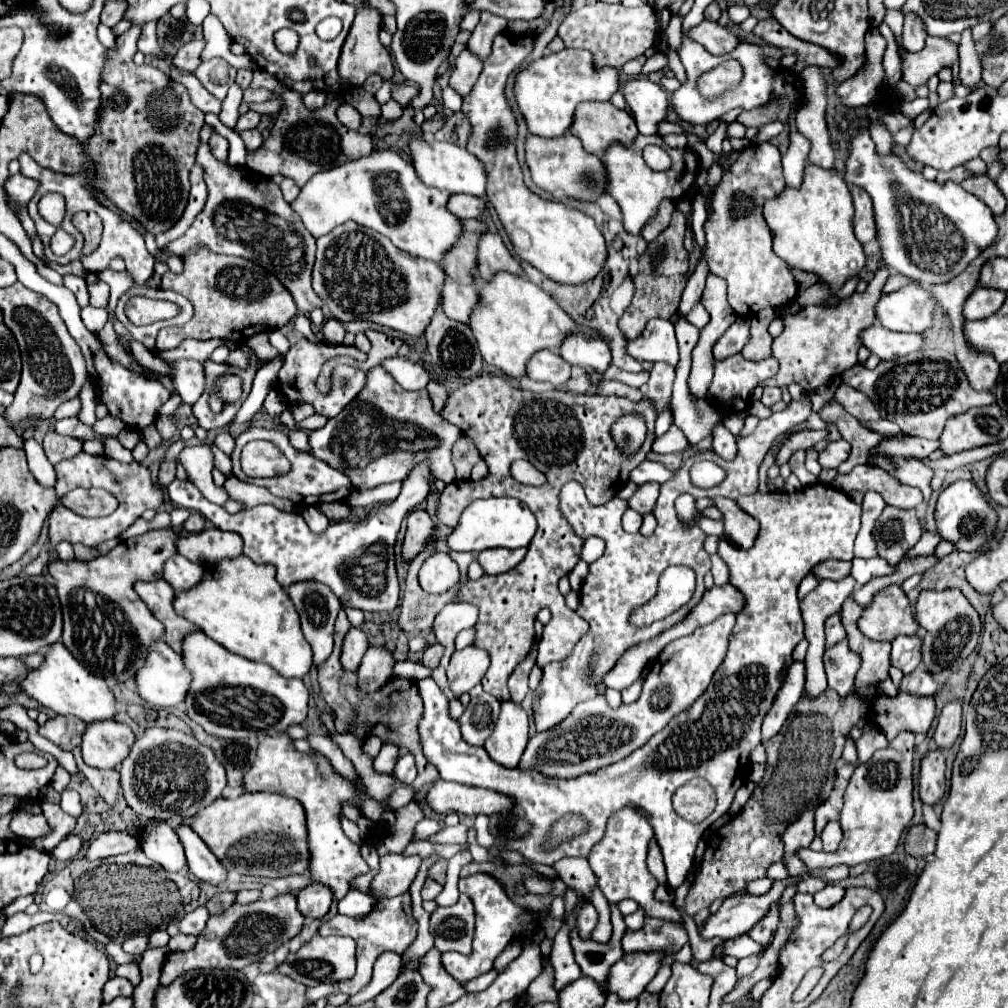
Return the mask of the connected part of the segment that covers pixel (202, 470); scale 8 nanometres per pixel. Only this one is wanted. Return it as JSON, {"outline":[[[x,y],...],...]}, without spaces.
{"outline":[[[191,446],[179,454],[179,462],[187,472],[187,480],[199,488],[199,492],[213,504],[223,506],[229,500],[225,488],[217,488],[211,478],[213,450],[209,446]]]}

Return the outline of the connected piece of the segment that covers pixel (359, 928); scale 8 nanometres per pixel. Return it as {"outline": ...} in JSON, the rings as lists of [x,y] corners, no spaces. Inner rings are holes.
{"outline":[[[405,892],[403,896],[395,896],[391,900],[377,900],[373,910],[365,918],[349,918],[349,916],[337,914],[335,918],[331,918],[319,926],[319,934],[321,936],[343,934],[343,936],[351,936],[357,942],[357,972],[351,980],[339,982],[341,992],[357,994],[363,986],[369,984],[373,964],[381,952],[393,950],[397,954],[403,954],[411,946],[411,942],[417,938],[417,924],[411,914],[411,894]]]}

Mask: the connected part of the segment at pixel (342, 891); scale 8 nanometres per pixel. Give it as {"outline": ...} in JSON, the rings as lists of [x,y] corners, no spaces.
{"outline":[[[287,734],[267,736],[257,750],[257,760],[253,762],[251,770],[245,776],[245,788],[249,792],[277,792],[287,798],[295,798],[305,806],[307,812],[307,830],[309,830],[309,850],[311,850],[311,878],[315,882],[327,884],[335,898],[341,900],[349,892],[349,880],[369,872],[367,862],[361,856],[361,846],[349,842],[341,830],[339,816],[341,816],[341,802],[349,800],[355,806],[361,806],[361,812],[369,820],[379,820],[385,810],[397,810],[411,802],[413,790],[411,786],[399,786],[387,802],[377,802],[369,796],[357,796],[353,784],[341,778],[325,756],[307,756],[295,750],[293,740]]]}

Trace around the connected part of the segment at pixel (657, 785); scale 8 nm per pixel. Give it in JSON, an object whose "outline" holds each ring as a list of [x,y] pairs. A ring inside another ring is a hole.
{"outline":[[[823,482],[807,486],[793,494],[785,494],[785,492],[759,494],[759,492],[755,492],[751,496],[737,498],[737,504],[747,514],[751,514],[753,518],[757,518],[761,522],[761,532],[755,540],[755,546],[751,546],[749,550],[741,550],[741,548],[733,546],[729,540],[719,542],[719,556],[729,566],[729,582],[735,588],[739,588],[745,596],[745,608],[737,614],[737,624],[729,636],[727,656],[725,656],[721,668],[715,672],[713,682],[707,686],[705,694],[701,698],[697,698],[697,702],[693,702],[693,706],[689,710],[677,714],[677,718],[671,718],[669,724],[661,732],[651,736],[647,744],[643,744],[637,752],[631,752],[627,758],[623,758],[615,764],[609,764],[601,770],[595,770],[589,774],[579,774],[577,778],[569,778],[569,780],[567,778],[547,778],[545,774],[541,774],[537,770],[521,770],[519,766],[505,768],[505,766],[493,762],[483,746],[471,746],[463,740],[459,722],[449,716],[449,700],[445,698],[441,688],[433,682],[433,678],[425,678],[425,680],[417,682],[419,694],[425,704],[425,712],[419,722],[423,752],[425,752],[427,760],[439,770],[441,778],[449,780],[449,782],[459,782],[465,786],[489,788],[493,792],[501,792],[515,800],[515,804],[507,812],[497,812],[497,814],[489,816],[489,832],[497,840],[497,846],[487,848],[489,856],[503,860],[501,850],[511,850],[511,852],[519,852],[531,864],[547,864],[547,866],[555,864],[561,858],[587,858],[591,854],[593,846],[603,838],[609,816],[613,812],[629,806],[629,808],[645,814],[649,824],[653,826],[655,840],[661,848],[661,854],[663,854],[663,860],[667,866],[669,886],[675,890],[683,884],[687,872],[693,866],[695,848],[697,848],[699,838],[717,818],[721,818],[723,814],[729,812],[735,792],[749,780],[749,772],[751,772],[749,754],[761,742],[761,722],[763,722],[765,714],[769,712],[769,708],[773,706],[773,700],[783,684],[787,668],[793,664],[795,646],[805,638],[803,636],[803,618],[801,618],[799,600],[797,600],[799,582],[819,562],[825,562],[831,558],[833,560],[851,560],[853,558],[853,542],[855,542],[855,536],[857,536],[859,524],[861,524],[861,506],[855,504],[845,492],[825,486]],[[691,778],[705,778],[717,790],[717,808],[713,812],[713,820],[703,820],[701,824],[683,824],[683,818],[675,814],[675,810],[671,806],[671,796],[679,786],[683,786]],[[567,812],[583,814],[591,822],[591,830],[583,836],[573,838],[573,842],[561,844],[557,850],[551,850],[551,852],[535,850],[535,838],[537,840],[545,838],[551,822]],[[507,816],[509,818],[525,818],[529,822],[527,834],[521,838],[519,836],[507,838],[505,834],[501,834],[503,820]]]}

